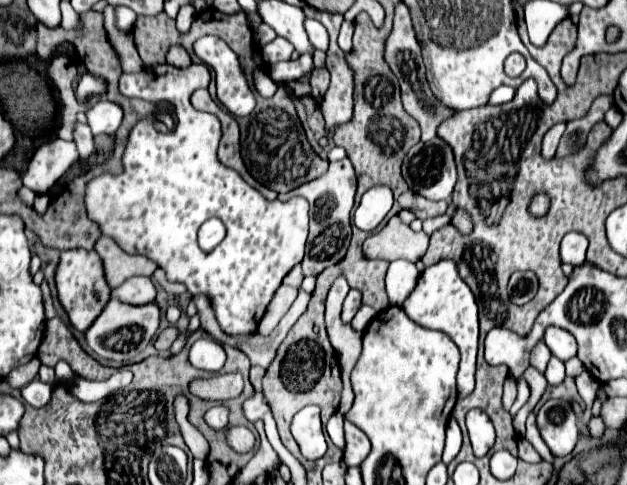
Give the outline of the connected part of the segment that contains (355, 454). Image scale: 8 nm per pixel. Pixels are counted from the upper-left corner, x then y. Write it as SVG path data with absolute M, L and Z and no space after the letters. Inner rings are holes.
M344 422L344 430L346 430L346 448L344 448L344 462L346 466L360 466L362 460L368 456L370 452L370 442L368 436L356 428L352 422Z

